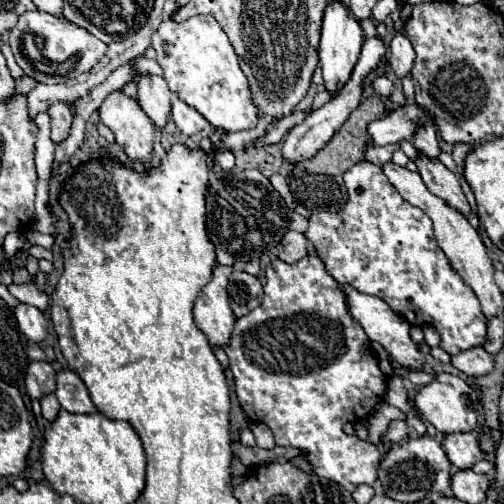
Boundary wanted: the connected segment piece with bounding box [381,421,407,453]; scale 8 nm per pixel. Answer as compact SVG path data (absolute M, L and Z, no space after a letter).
M391 421L391 423L389 423L389 429L387 429L387 433L383 435L381 453L383 453L383 451L389 447L389 445L405 441L405 437L407 437L407 425L405 425L405 421Z

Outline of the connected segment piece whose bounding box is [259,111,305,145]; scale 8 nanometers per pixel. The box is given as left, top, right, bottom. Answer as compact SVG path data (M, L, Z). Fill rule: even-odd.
M295 111L295 113L291 113L291 115L287 115L287 117L283 117L283 119L279 119L275 125L271 125L271 129L265 133L265 137L259 141L259 145L267 145L267 143L279 143L283 137L285 137L285 133L291 129L291 127L295 127L295 125L299 125L301 121L303 121L303 111Z

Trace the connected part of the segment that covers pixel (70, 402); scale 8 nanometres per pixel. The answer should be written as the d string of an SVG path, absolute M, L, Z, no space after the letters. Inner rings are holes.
M61 369L57 371L55 381L57 381L55 395L65 411L69 413L93 413L95 411L95 405L87 393L87 387L75 371Z

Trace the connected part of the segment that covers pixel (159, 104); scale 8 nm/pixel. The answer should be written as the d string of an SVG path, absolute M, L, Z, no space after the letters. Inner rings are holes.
M141 75L137 79L137 101L157 127L163 127L171 119L169 99L171 99L171 91L163 77Z

